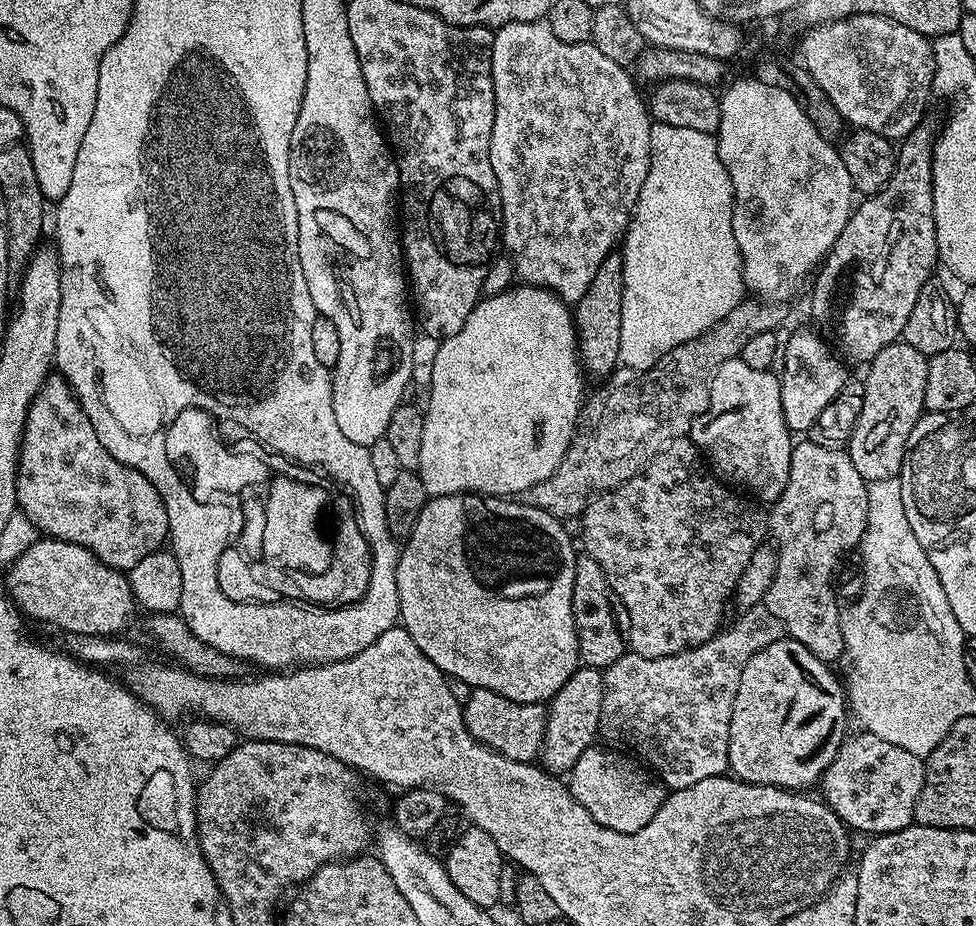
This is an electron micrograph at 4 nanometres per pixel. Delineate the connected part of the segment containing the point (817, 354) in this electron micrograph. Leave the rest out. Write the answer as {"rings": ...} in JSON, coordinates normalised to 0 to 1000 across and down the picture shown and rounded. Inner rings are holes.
{"rings":[[[839,357],[836,359],[816,359],[805,367],[801,376],[803,403],[798,403],[797,406],[801,425],[801,447],[807,465],[813,469],[831,468],[828,465],[839,456],[840,449],[842,454],[857,427],[867,417],[866,394],[855,383],[849,368]]]}

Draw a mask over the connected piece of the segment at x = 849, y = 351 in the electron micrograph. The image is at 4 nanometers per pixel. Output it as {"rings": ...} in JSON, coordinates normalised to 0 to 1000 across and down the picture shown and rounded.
{"rings":[[[944,132],[921,152],[918,186],[912,197],[908,197],[903,207],[884,213],[874,224],[873,234],[867,240],[867,248],[863,248],[859,261],[855,261],[852,271],[845,276],[842,288],[835,295],[832,341],[841,350],[839,353],[843,362],[851,368],[856,379],[870,394],[888,394],[900,382],[900,378],[925,364],[928,348],[932,346],[932,335],[936,335],[936,326],[941,324],[945,309],[956,301],[955,293],[961,289],[955,208],[955,161],[959,159],[960,150],[960,139],[955,139],[951,132]]]}

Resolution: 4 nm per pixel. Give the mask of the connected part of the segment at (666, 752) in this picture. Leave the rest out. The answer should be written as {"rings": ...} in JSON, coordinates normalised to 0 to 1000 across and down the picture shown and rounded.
{"rings":[[[782,650],[761,658],[757,664],[750,675],[747,673],[713,700],[704,700],[701,704],[682,711],[658,711],[653,704],[643,702],[637,711],[633,711],[633,715],[618,722],[614,794],[618,798],[620,795],[624,805],[634,806],[655,817],[671,835],[681,852],[711,849],[711,844],[719,844],[719,840],[740,838],[747,833],[748,771],[752,767],[756,737],[760,737],[760,724],[764,724],[764,715],[768,715],[777,702],[785,702],[789,693],[797,693],[805,687],[801,672],[789,663]]]}

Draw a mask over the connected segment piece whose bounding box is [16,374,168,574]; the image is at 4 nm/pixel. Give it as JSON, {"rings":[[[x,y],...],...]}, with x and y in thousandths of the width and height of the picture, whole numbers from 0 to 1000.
{"rings":[[[61,404],[50,405],[29,444],[25,471],[20,474],[20,499],[16,502],[16,543],[41,577],[88,590],[109,611],[128,620],[141,611],[150,598],[165,595],[172,583],[170,546],[162,529],[158,529],[154,516],[121,499],[100,477],[100,469],[92,460],[82,431]]]}

